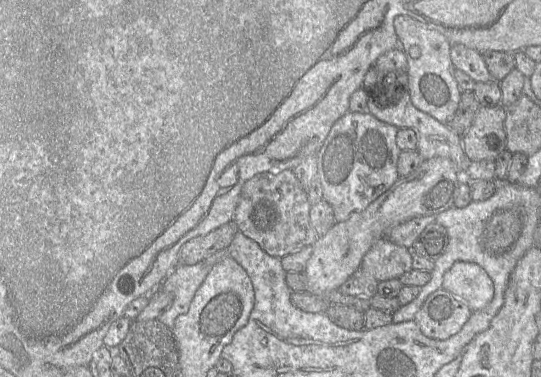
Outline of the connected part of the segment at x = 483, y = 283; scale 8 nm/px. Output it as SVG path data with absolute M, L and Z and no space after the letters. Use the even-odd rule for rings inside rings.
M457 261L444 274L442 288L462 300L474 312L486 307L494 296L493 281L478 264Z

